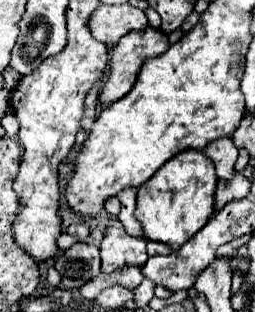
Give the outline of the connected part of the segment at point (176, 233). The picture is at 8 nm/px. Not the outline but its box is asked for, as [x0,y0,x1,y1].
[136,152,218,252]

